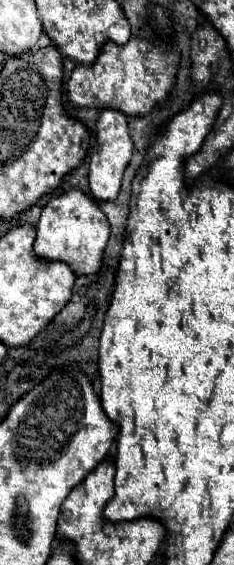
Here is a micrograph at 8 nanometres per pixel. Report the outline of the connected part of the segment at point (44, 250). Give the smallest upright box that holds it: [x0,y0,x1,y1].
[34,188,110,276]

